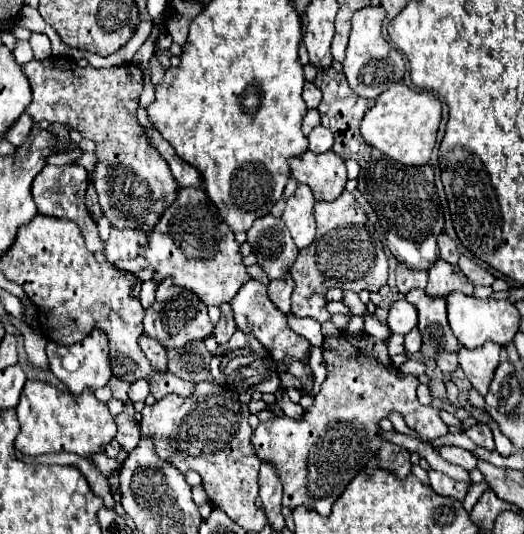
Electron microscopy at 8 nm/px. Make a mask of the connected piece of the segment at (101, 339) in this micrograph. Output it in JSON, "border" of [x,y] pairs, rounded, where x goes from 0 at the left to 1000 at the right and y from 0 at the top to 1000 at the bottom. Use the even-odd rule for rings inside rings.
{"border":[[[193,616],[174,620],[162,635],[139,642],[139,646],[105,646],[90,639],[90,669],[94,669],[94,687],[109,710],[116,710],[135,736],[151,740],[162,728],[189,728],[204,721],[212,706],[212,672],[208,672],[208,635]]]}

